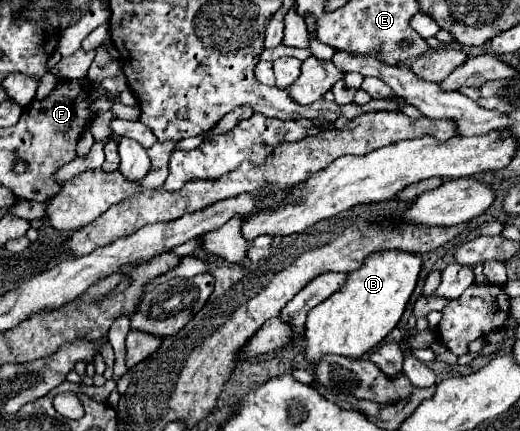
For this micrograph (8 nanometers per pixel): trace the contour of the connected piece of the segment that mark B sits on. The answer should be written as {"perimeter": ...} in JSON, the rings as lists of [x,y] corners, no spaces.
{"perimeter":[[[397,249],[371,253],[357,271],[347,273],[347,285],[309,311],[305,325],[305,357],[311,363],[321,361],[323,355],[357,359],[381,343],[385,335],[399,323],[417,285],[421,267],[423,259],[417,253]]]}

